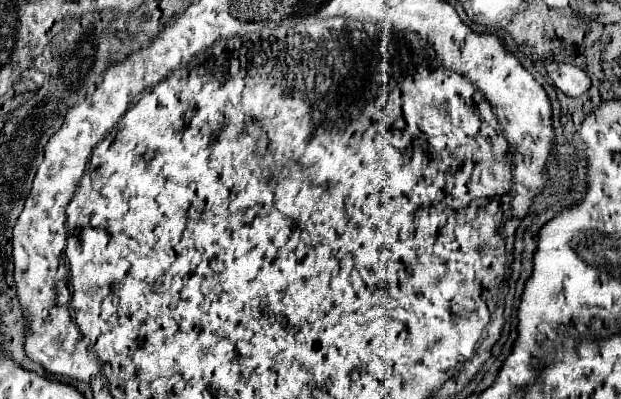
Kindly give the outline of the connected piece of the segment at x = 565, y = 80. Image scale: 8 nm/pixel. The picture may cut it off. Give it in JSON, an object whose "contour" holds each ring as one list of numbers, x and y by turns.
{"contour":[[570,62,552,64,548,66,548,72,550,72,552,82,568,96,582,96,592,86,588,72]]}

